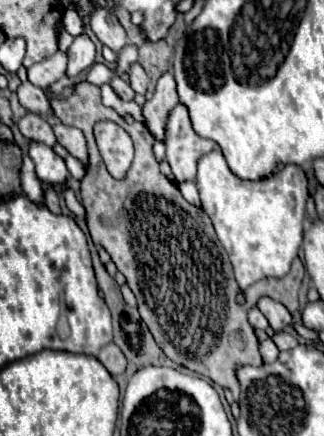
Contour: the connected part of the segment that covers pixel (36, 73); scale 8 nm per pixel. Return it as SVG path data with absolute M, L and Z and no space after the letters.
M58 51L50 59L44 59L28 67L28 81L40 89L46 89L66 73L66 67L68 67L68 57L64 51Z

